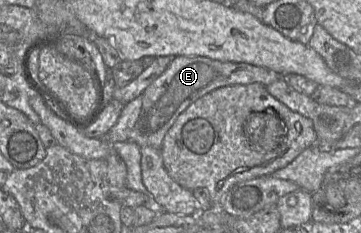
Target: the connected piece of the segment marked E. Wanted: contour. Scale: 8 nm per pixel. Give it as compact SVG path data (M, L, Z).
M203 56L173 57L167 69L142 93L141 112L129 140L140 147L161 149L164 137L177 117L199 98L230 85L260 83L267 86L281 77L273 70L248 63L223 62Z

